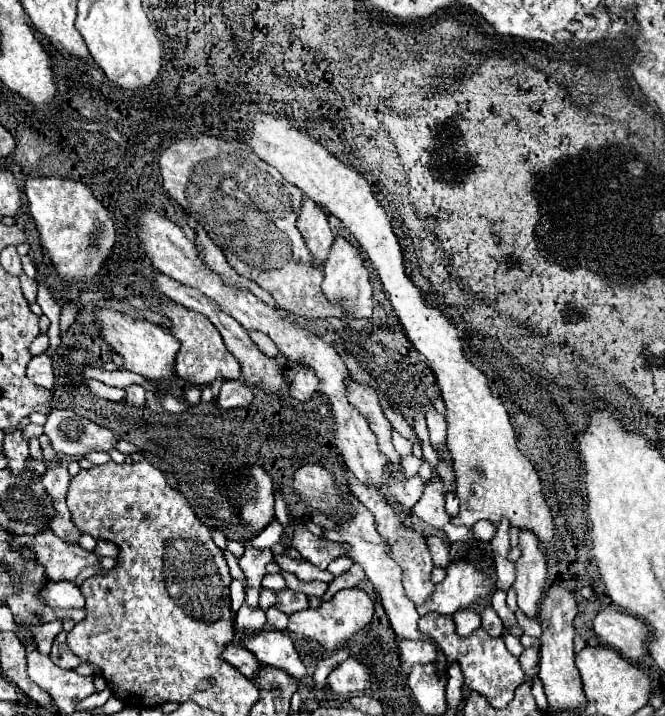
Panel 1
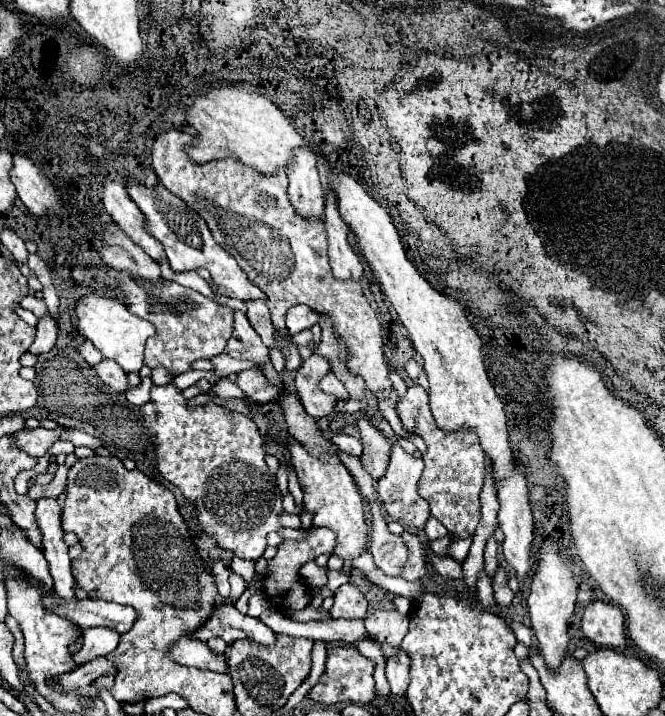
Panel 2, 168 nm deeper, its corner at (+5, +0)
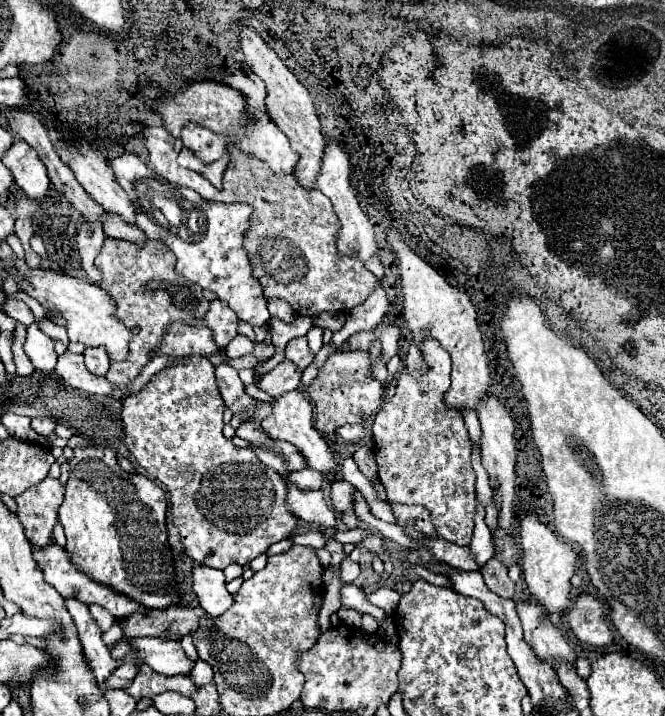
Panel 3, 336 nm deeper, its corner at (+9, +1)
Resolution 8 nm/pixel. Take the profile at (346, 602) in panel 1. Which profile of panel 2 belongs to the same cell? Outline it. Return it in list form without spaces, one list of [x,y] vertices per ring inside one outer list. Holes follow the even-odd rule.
[[[345,583],[335,591],[335,603],[329,611],[333,619],[363,619],[365,613],[367,599],[355,585]]]

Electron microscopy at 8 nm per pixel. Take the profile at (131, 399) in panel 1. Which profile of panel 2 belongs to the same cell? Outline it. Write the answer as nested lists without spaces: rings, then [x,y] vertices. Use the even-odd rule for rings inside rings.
[[[103,359],[103,361],[101,361],[99,365],[95,365],[93,369],[95,369],[95,373],[101,377],[101,381],[107,383],[109,387],[113,387],[115,391],[125,393],[125,391],[129,389],[129,385],[127,385],[127,373],[125,373],[119,365],[115,365],[115,361]]]

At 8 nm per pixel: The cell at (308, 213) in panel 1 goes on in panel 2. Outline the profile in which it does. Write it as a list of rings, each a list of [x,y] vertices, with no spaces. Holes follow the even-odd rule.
[[[307,149],[295,151],[295,163],[287,169],[289,199],[303,219],[323,219],[325,189],[319,181],[317,159]]]

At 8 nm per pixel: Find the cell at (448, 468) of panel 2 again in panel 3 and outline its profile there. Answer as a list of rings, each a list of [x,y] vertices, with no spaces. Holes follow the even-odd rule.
[[[427,338],[421,348],[423,362],[427,370],[409,370],[403,368],[397,378],[395,394],[387,398],[373,420],[373,438],[375,438],[375,460],[377,474],[381,484],[385,486],[387,500],[393,504],[423,504],[429,514],[437,534],[453,544],[467,546],[473,536],[473,516],[475,516],[475,472],[471,468],[471,438],[463,424],[461,410],[447,408],[443,404],[443,396],[449,388],[451,374],[451,358],[447,350],[441,348],[437,340]]]

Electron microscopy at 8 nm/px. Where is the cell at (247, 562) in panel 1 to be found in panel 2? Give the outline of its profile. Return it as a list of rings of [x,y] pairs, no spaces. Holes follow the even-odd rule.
[[[173,385],[153,387],[151,399],[141,407],[141,411],[147,427],[155,435],[159,473],[167,481],[175,483],[183,491],[183,495],[195,505],[197,519],[203,525],[203,531],[217,537],[217,543],[223,549],[233,551],[241,559],[257,561],[263,556],[267,547],[267,539],[265,539],[267,533],[279,531],[281,527],[293,527],[293,529],[301,527],[299,515],[289,515],[281,507],[281,493],[277,481],[269,473],[265,463],[263,439],[249,417],[241,413],[233,413],[217,403],[207,403],[197,409],[185,409],[185,397],[181,395],[181,389]]]

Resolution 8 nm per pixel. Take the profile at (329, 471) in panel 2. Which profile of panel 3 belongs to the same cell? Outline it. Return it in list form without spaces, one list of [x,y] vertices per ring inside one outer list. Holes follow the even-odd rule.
[[[293,390],[293,392],[285,392],[283,396],[275,398],[275,400],[271,402],[271,406],[273,406],[273,412],[271,412],[267,418],[261,420],[263,430],[265,430],[271,438],[279,438],[279,440],[285,440],[285,442],[291,442],[293,446],[297,446],[297,450],[307,458],[309,468],[319,470],[323,476],[331,476],[331,474],[335,472],[337,464],[335,464],[333,454],[329,452],[327,442],[321,438],[321,434],[319,434],[319,432],[313,428],[313,424],[311,424],[313,406],[311,406],[309,398],[307,398],[303,392]]]

